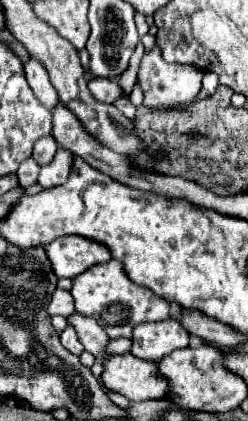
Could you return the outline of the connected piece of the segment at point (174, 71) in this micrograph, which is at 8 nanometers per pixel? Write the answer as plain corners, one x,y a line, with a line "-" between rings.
153,47
151,51
145,53
145,57
141,61
141,69
139,69
139,85
141,85
143,93
145,93
143,105
151,107
151,109
169,109
169,107
189,105
197,97
197,93
201,89
201,77
203,77
201,69
167,63
161,57
161,49

